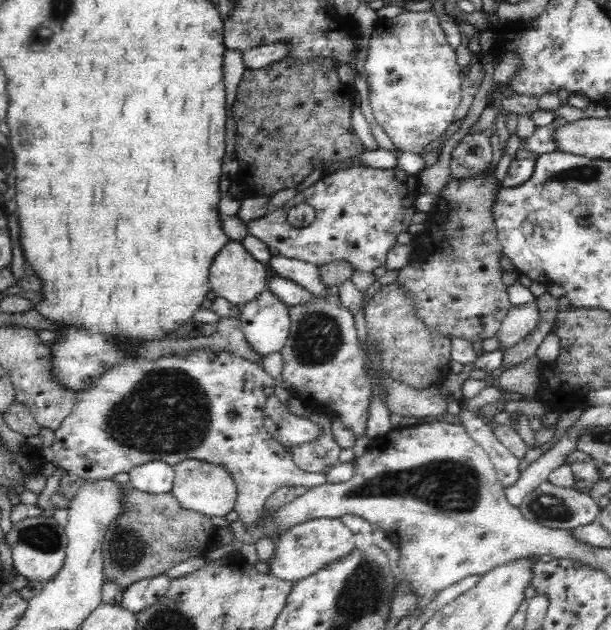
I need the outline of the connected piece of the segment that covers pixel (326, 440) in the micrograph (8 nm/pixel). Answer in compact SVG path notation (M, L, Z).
M311 414L313 423L319 423L323 432L311 442L297 445L292 449L292 459L299 470L307 473L318 473L339 462L342 448L333 440L331 423L325 414Z

